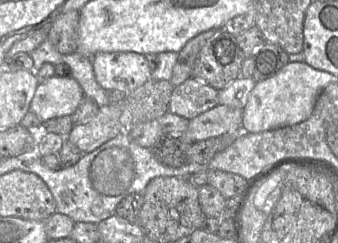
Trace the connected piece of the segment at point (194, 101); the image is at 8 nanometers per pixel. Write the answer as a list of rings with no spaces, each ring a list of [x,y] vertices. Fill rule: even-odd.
[[[194,77],[174,87],[168,112],[188,120],[217,106],[219,91]]]

